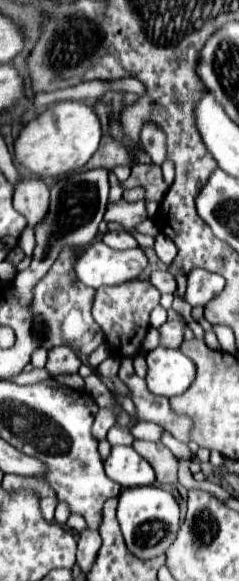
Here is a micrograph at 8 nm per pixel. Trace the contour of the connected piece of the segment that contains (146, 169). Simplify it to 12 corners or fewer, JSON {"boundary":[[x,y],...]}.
{"boundary":[[135,164],[123,190],[143,188],[145,200],[161,202],[167,186],[161,168]]}

